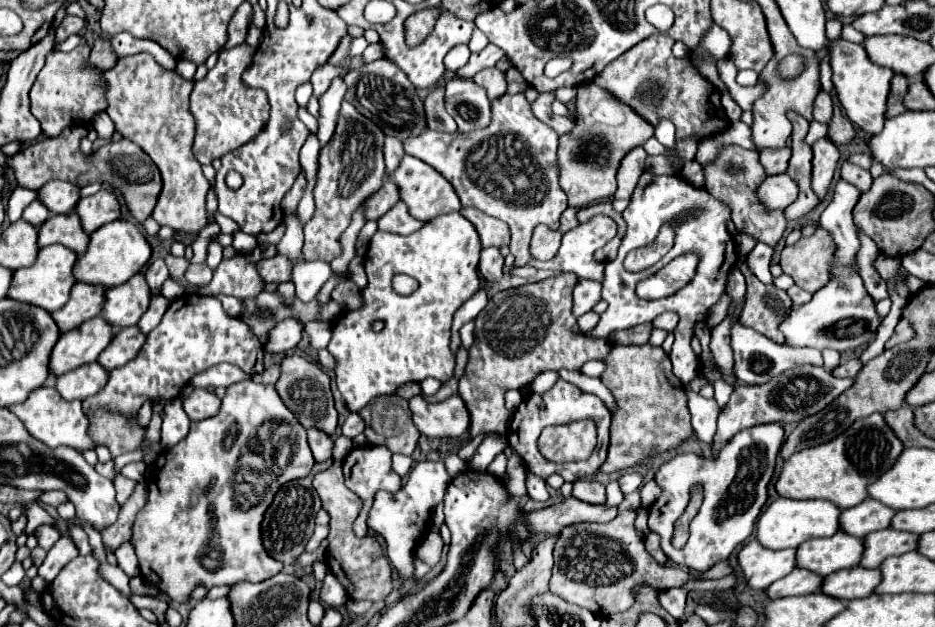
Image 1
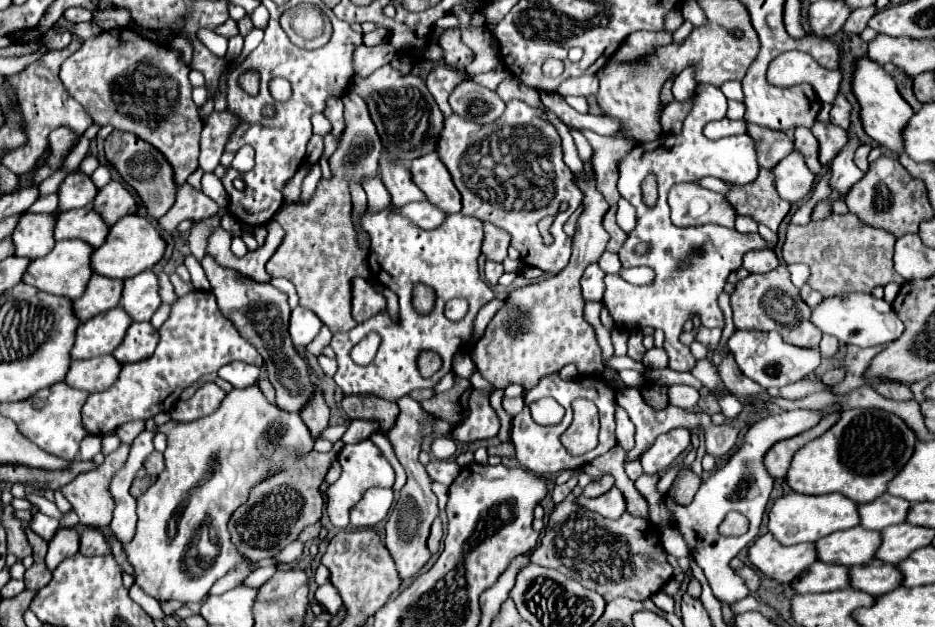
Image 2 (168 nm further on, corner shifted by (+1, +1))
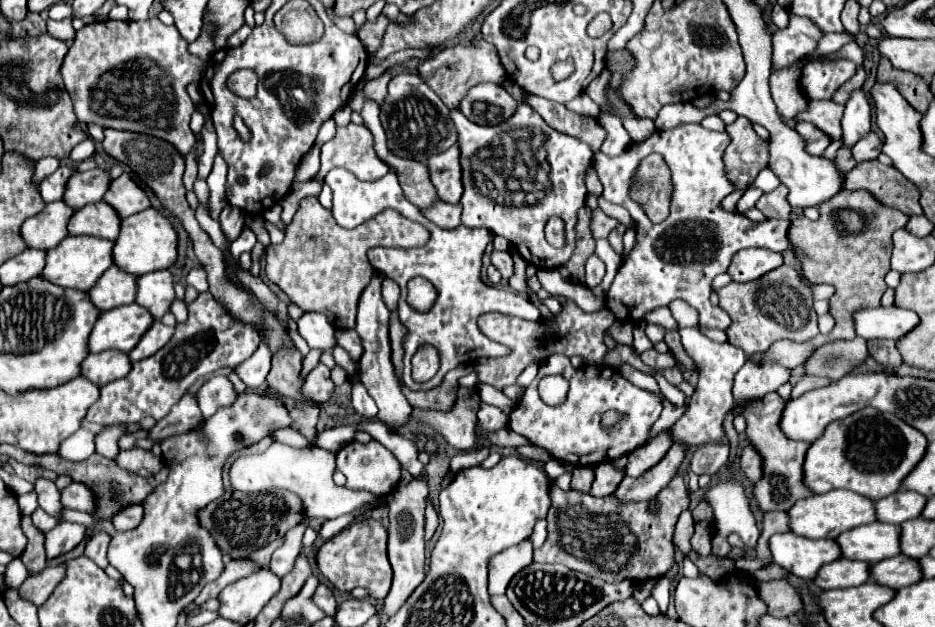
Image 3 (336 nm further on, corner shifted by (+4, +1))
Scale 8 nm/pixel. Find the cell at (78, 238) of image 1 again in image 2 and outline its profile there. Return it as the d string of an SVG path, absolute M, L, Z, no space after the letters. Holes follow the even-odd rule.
M89 206L71 210L71 212L59 212L55 222L55 240L67 240L67 238L79 238L93 248L99 248L107 236L109 228L103 224L101 216L95 214Z

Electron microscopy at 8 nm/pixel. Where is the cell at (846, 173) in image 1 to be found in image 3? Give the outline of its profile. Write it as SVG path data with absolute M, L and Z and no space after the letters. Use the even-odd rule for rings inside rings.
M868 132L866 136L862 136L856 146L852 148L852 154L854 154L854 160L856 162L866 162L866 160L876 160L878 154L882 152L882 140L874 134L874 132Z

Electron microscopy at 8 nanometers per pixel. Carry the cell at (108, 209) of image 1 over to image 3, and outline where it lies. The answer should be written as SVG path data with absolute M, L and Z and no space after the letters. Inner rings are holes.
M122 174L110 184L108 194L104 196L108 204L116 208L116 212L122 218L128 218L132 214L138 214L150 206L150 198L142 186L138 186L130 174Z

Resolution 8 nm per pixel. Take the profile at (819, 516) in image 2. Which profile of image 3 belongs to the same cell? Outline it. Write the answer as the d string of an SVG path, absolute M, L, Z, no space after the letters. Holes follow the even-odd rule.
M832 490L826 494L814 494L810 498L798 500L790 510L790 530L808 538L838 538L842 532L852 530L862 524L876 520L874 502L852 490Z

